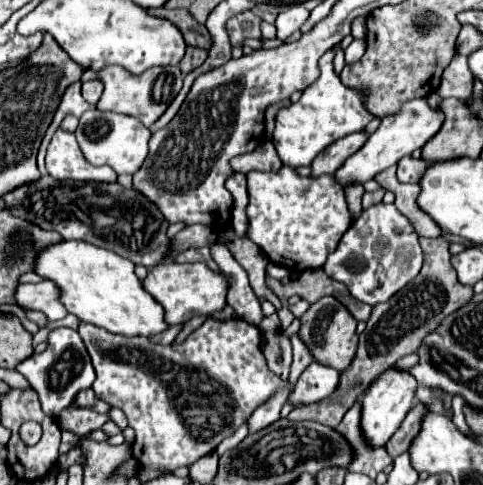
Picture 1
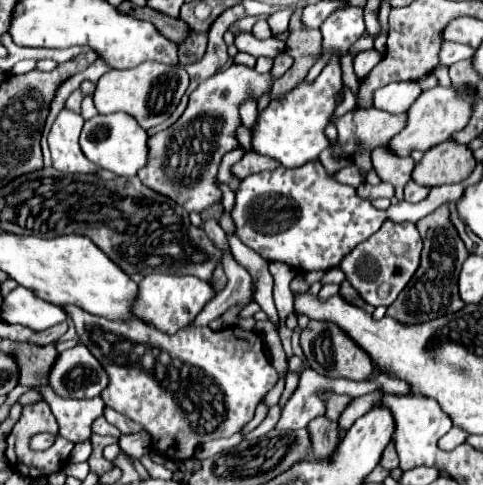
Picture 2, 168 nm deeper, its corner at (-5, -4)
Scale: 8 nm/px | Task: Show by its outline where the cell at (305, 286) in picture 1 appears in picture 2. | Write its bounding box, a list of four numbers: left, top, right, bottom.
[339,281,375,313]

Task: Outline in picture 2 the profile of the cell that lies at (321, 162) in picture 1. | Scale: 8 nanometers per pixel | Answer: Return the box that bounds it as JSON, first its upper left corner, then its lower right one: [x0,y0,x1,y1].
[329,107,407,155]

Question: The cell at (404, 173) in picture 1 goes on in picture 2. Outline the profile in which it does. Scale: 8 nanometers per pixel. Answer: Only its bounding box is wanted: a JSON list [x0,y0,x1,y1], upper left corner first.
[405,181,429,203]

